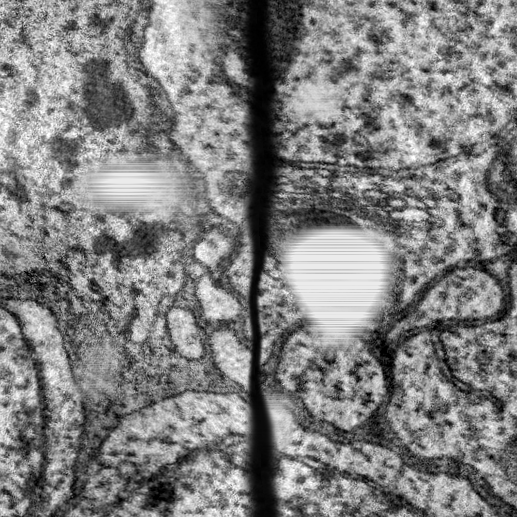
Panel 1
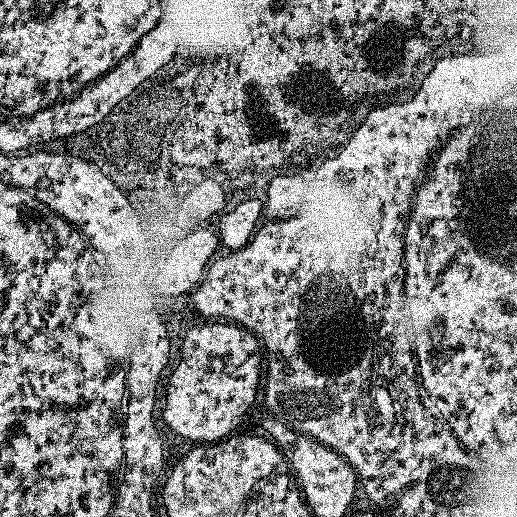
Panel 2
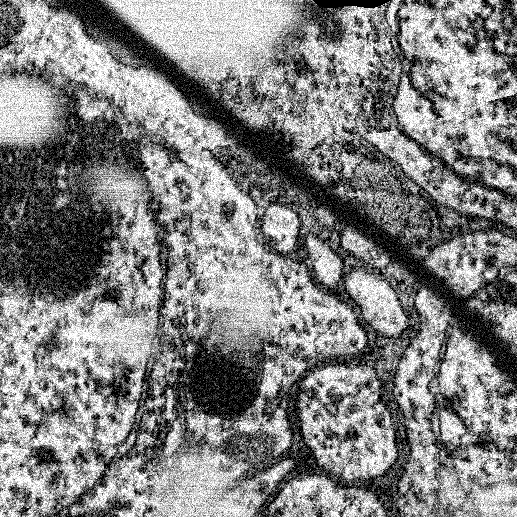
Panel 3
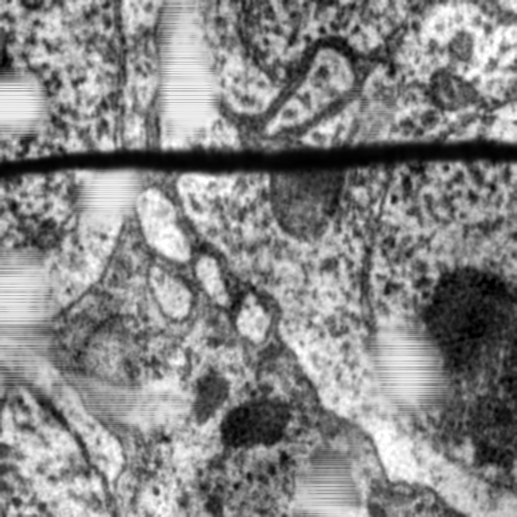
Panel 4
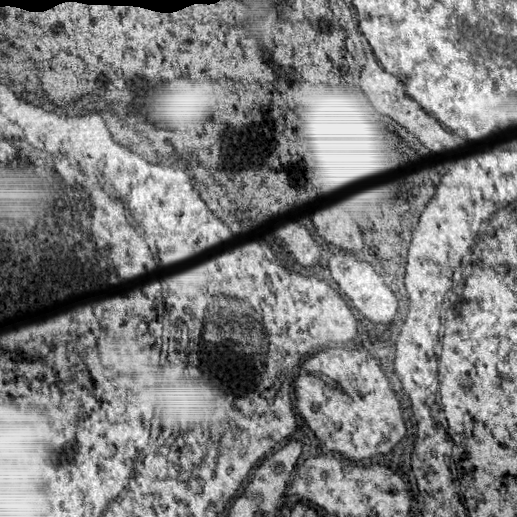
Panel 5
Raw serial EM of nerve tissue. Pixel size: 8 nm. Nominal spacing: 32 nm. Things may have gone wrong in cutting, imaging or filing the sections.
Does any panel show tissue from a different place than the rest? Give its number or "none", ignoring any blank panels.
none

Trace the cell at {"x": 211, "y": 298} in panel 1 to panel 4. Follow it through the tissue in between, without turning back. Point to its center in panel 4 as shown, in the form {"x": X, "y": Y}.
{"x": 207, "y": 269}

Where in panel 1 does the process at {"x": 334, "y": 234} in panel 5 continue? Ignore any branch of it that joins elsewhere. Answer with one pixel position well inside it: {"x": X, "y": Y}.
{"x": 187, "y": 340}

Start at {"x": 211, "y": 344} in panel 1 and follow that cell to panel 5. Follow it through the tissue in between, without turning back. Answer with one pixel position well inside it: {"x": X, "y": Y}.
{"x": 366, "y": 290}

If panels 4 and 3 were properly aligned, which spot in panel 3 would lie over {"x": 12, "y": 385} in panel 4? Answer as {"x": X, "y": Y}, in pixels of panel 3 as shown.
{"x": 475, "y": 176}

